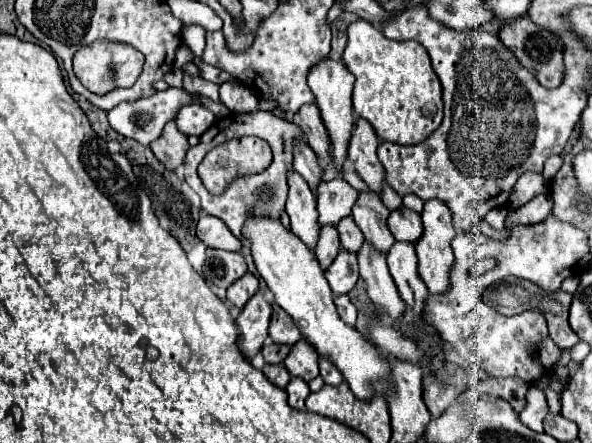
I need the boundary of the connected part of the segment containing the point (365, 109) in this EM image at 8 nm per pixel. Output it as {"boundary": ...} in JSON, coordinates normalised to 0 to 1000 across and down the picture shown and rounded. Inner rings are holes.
{"boundary":[[[606,43],[586,65],[586,106],[579,142],[600,169],[596,246],[617,264],[644,318],[674,327],[708,327],[748,269],[748,219],[738,165],[715,102],[704,93],[664,93],[644,65]]]}

